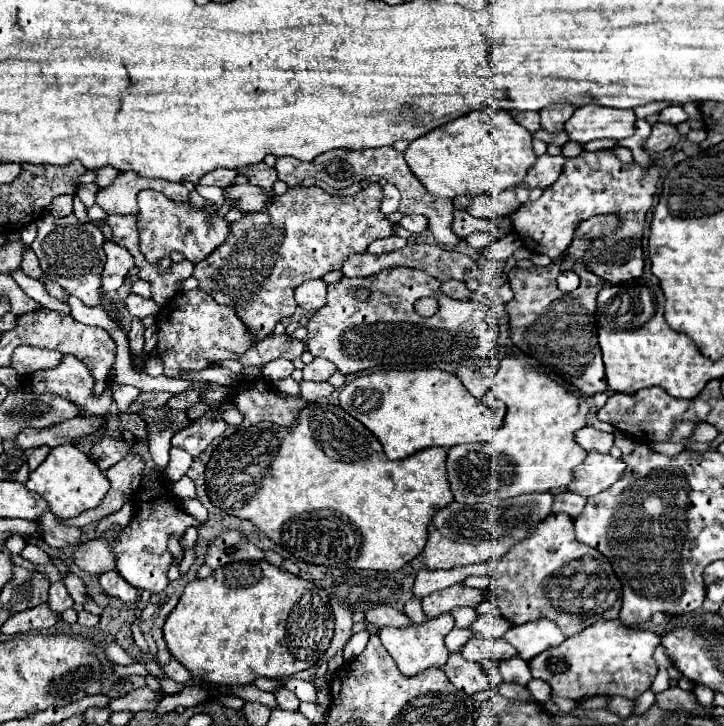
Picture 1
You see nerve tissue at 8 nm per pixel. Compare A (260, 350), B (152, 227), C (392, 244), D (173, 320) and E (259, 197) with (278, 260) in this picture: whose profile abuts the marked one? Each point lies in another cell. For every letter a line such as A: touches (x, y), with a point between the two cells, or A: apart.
A: touches (264, 338)
B: touches (217, 247)
C: touches (377, 239)
D: touches (233, 310)
E: touches (261, 209)

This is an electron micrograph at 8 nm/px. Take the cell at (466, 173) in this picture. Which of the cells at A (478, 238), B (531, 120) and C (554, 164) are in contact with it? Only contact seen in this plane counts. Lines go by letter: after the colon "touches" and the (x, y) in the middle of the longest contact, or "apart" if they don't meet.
A: apart
B: touches (520, 124)
C: touches (526, 173)

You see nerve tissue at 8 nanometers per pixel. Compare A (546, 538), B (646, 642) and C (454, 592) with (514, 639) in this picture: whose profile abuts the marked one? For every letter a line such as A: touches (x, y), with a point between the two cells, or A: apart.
A: touches (546, 619)
B: touches (547, 649)
C: apart

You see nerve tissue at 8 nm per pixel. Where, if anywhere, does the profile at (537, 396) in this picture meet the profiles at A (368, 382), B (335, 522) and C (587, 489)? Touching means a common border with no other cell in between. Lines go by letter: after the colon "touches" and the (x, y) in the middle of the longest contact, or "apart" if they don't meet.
A: touches (477, 441)
B: touches (447, 477)
C: touches (576, 467)

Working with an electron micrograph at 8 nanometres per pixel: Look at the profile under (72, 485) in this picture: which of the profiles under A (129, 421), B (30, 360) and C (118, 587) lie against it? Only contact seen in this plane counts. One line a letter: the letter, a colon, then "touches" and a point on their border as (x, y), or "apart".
A: apart
B: apart
C: apart

